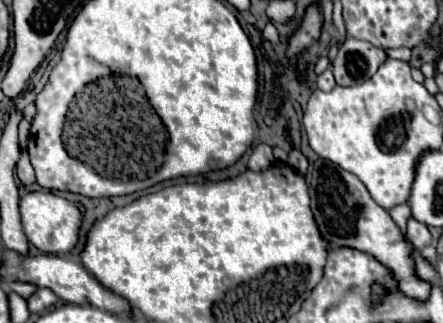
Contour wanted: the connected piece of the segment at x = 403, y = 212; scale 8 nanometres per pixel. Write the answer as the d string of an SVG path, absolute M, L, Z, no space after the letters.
M397 204L395 208L391 208L391 218L395 218L395 222L399 222L399 228L405 232L405 222L411 216L411 210L407 204Z

